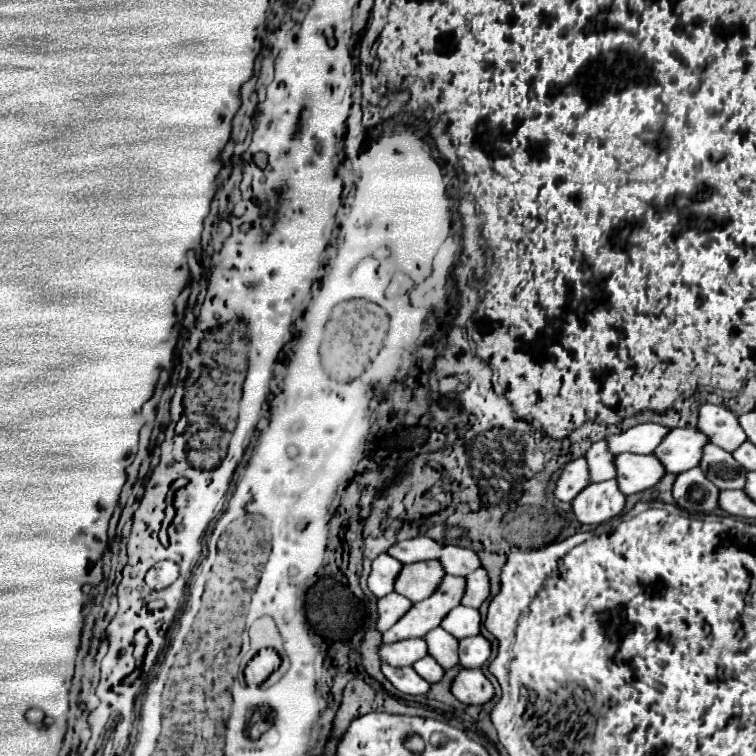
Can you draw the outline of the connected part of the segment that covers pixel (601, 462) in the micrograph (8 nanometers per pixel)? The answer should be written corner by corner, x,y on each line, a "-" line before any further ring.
600,440
600,442
592,444
592,448
586,454
592,482
616,478
616,462
612,462
612,458
616,458
616,456
608,454
608,442

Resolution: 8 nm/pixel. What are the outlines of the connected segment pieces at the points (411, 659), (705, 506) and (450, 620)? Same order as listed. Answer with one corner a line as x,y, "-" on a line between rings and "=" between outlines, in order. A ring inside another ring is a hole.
410,638
380,646
382,662
388,662
392,666
414,666
424,656
428,656
428,646
422,638
=
692,468
688,472
678,474
672,492
676,504
692,514
710,514
720,508
720,490
716,490
716,486
708,482
700,468
=
456,606
440,624
446,632
450,632
454,638
470,638
480,634
480,614
474,608

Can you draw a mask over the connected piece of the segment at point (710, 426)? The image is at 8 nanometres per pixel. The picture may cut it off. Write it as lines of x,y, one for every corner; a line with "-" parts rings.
704,404
700,408
698,428
710,438
712,444
724,448
726,452
734,452
742,442
746,442
738,416
716,404

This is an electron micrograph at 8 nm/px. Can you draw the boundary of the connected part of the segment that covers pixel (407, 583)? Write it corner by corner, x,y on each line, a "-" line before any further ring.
438,560
406,564
396,578
396,592
412,602
420,602
436,592
440,578
444,578
444,566

